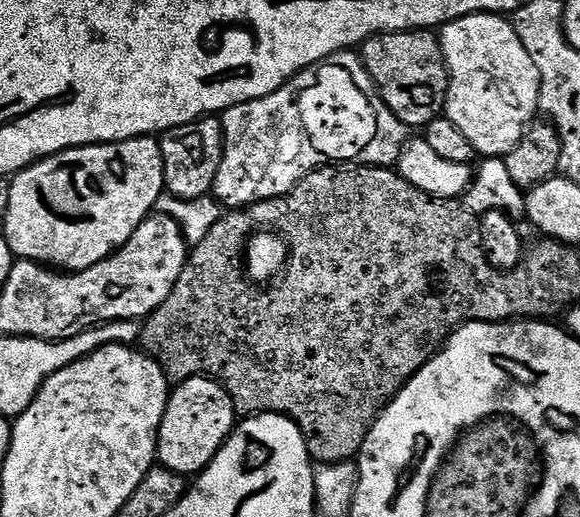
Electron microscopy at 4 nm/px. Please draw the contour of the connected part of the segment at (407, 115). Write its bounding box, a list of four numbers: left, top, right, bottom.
[360,31,450,129]

